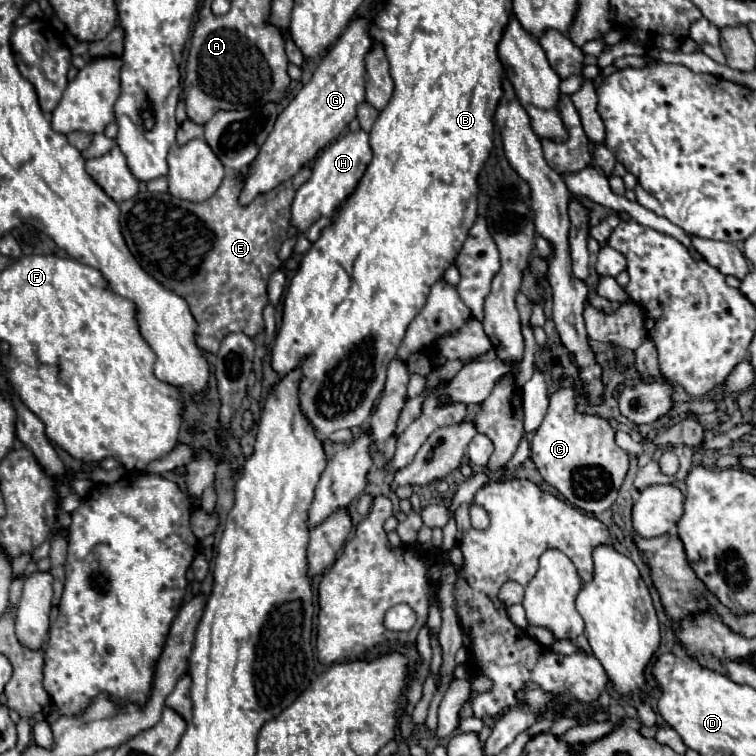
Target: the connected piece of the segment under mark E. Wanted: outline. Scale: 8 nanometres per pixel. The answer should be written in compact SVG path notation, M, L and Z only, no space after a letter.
M310 167L300 169L288 183L280 185L274 191L258 195L246 207L238 203L236 175L224 177L214 197L202 203L190 203L178 197L172 197L170 193L144 193L142 201L138 193L130 201L120 203L120 211L122 211L120 225L122 225L122 235L128 249L154 279L158 279L166 289L178 293L180 297L188 301L190 311L198 323L196 343L206 353L218 353L220 341L232 331L246 333L248 337L256 337L258 333L264 331L262 309L268 303L268 293L266 293L268 277L282 265L278 259L278 249L288 239L290 205L298 187L308 181L310 173L312 173Z

